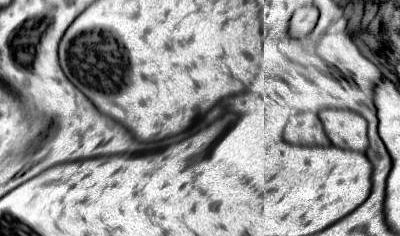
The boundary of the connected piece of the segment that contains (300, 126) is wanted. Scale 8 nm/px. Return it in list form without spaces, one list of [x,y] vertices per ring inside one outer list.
[[[300,113],[292,117],[284,127],[284,139],[298,145],[330,145],[330,139],[314,113]]]

